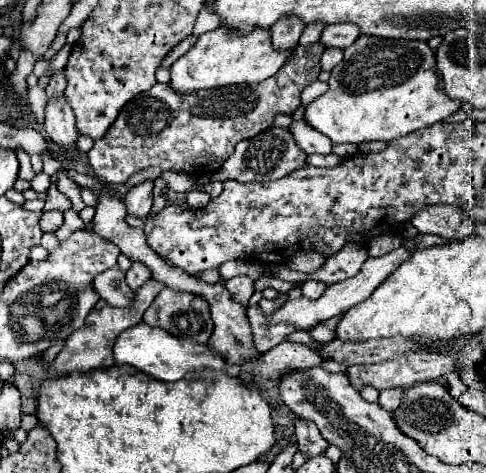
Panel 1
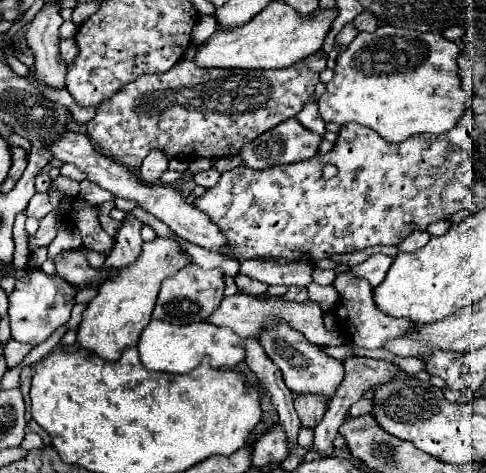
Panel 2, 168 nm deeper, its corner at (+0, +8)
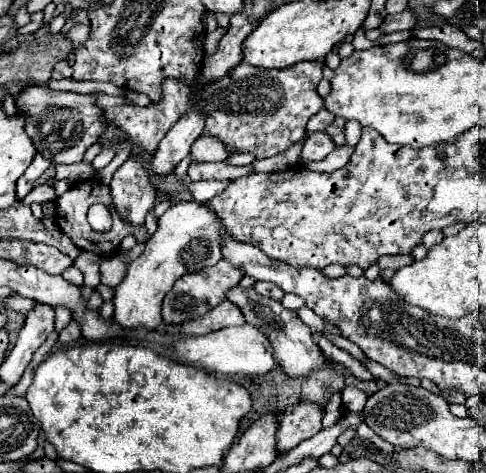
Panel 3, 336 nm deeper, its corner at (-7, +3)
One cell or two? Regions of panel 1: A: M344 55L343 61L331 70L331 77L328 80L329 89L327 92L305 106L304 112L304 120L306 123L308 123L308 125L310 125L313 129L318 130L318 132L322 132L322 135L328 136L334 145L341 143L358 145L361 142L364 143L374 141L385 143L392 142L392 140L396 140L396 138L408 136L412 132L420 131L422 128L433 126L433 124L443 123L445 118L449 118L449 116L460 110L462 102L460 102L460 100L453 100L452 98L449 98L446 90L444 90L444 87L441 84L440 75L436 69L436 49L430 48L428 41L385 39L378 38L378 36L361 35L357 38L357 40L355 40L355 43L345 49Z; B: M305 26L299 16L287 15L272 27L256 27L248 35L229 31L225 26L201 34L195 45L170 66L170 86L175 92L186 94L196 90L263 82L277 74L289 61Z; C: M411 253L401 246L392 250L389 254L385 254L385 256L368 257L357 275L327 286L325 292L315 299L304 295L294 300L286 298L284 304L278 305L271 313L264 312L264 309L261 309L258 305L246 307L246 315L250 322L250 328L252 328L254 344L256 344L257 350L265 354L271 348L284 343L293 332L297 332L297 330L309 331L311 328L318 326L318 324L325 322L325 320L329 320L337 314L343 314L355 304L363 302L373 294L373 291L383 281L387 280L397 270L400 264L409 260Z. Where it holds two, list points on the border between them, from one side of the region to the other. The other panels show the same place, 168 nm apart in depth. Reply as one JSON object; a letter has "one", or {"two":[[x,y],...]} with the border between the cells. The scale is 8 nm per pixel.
{"A":"one","B":{"two":[[270,28],[271,43],[277,49],[293,48]]},"C":"one"}

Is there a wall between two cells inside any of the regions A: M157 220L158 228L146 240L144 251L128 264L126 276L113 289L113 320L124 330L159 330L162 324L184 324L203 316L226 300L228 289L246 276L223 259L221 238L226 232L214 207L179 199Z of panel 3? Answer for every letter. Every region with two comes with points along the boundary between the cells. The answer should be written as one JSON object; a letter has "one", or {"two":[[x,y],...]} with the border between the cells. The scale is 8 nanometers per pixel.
{"A":{"two":[[222,259],[198,272],[183,274],[171,285],[160,307],[162,323]]}}

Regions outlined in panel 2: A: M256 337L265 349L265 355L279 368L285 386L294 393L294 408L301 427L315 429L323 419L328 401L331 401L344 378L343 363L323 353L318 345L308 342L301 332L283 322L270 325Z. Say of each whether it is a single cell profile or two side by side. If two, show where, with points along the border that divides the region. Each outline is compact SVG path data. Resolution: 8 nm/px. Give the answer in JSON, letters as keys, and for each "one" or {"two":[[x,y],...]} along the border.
{"A":{"two":[[295,396],[297,394],[313,393],[321,395],[327,401]]}}

